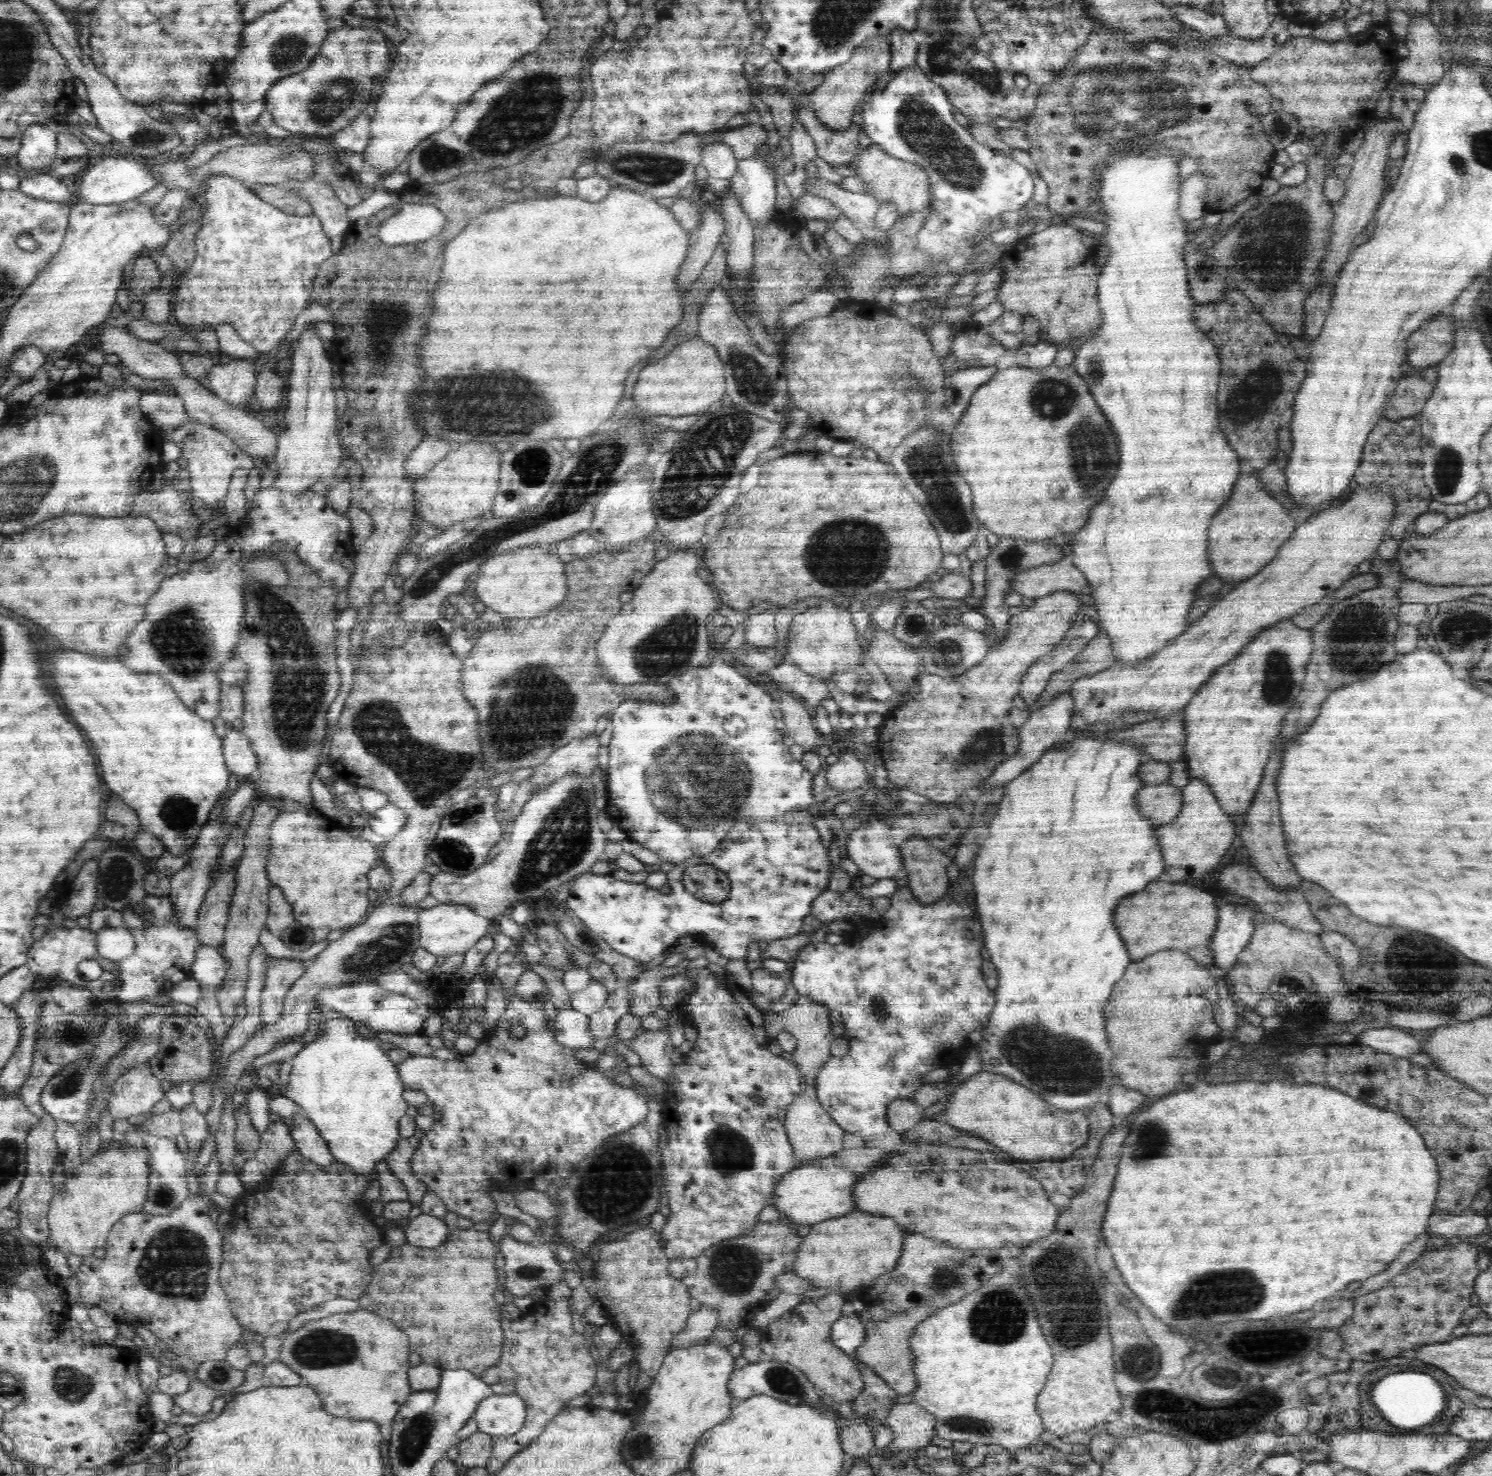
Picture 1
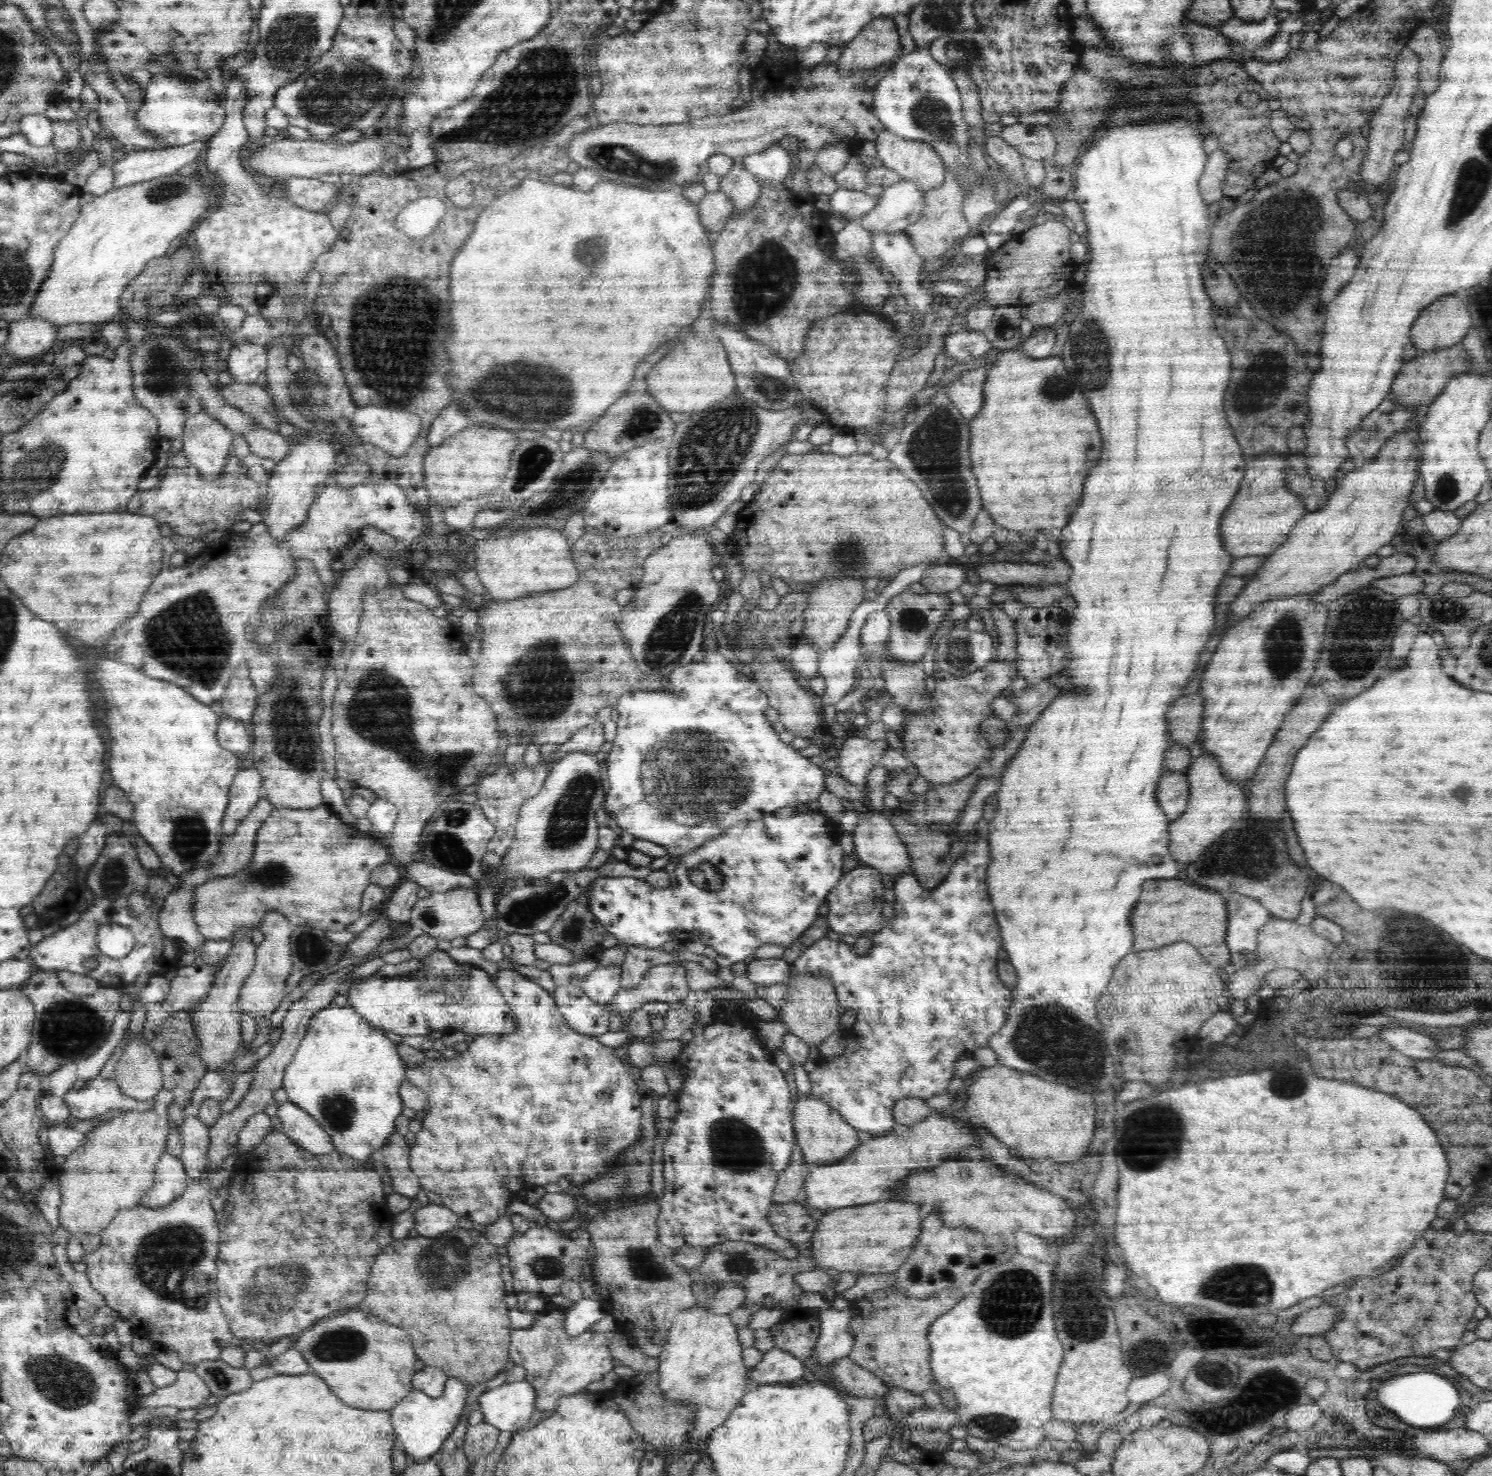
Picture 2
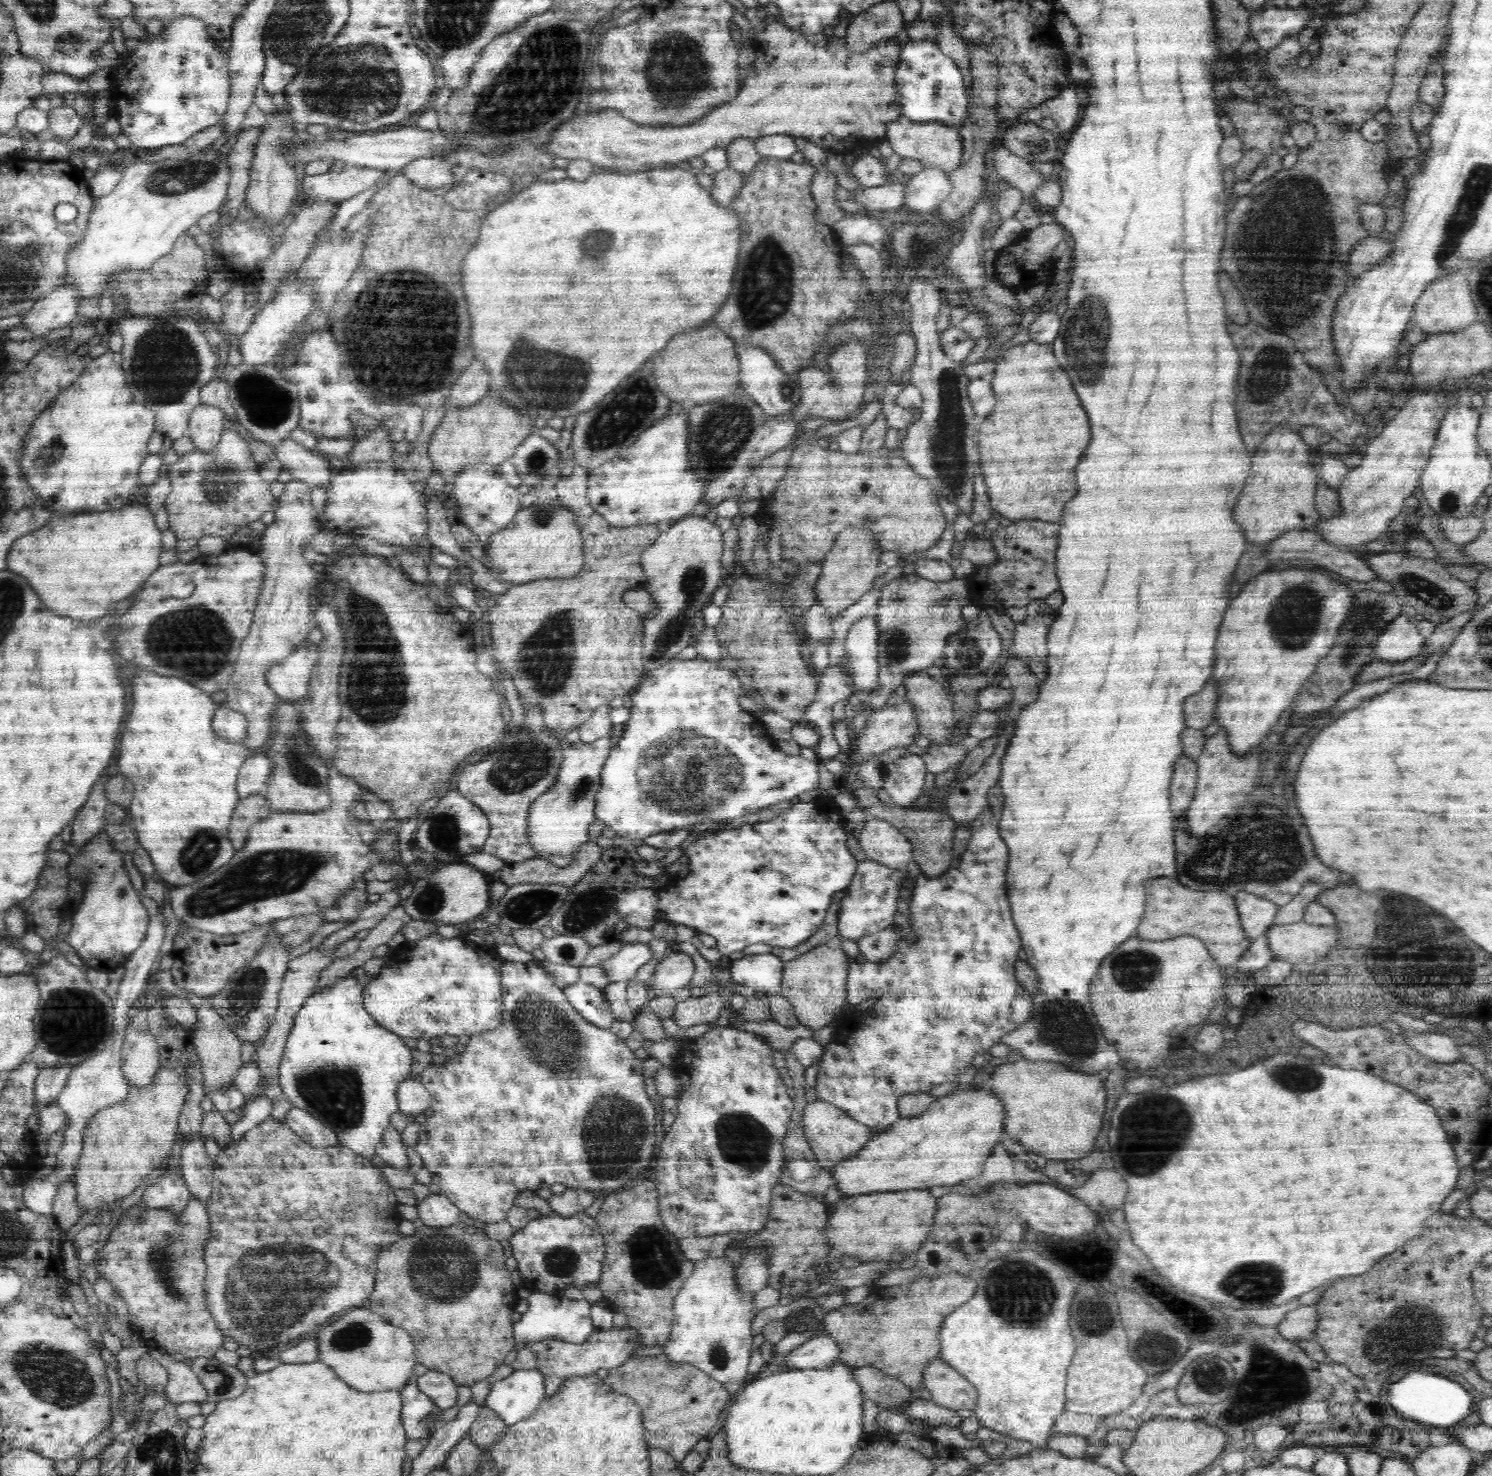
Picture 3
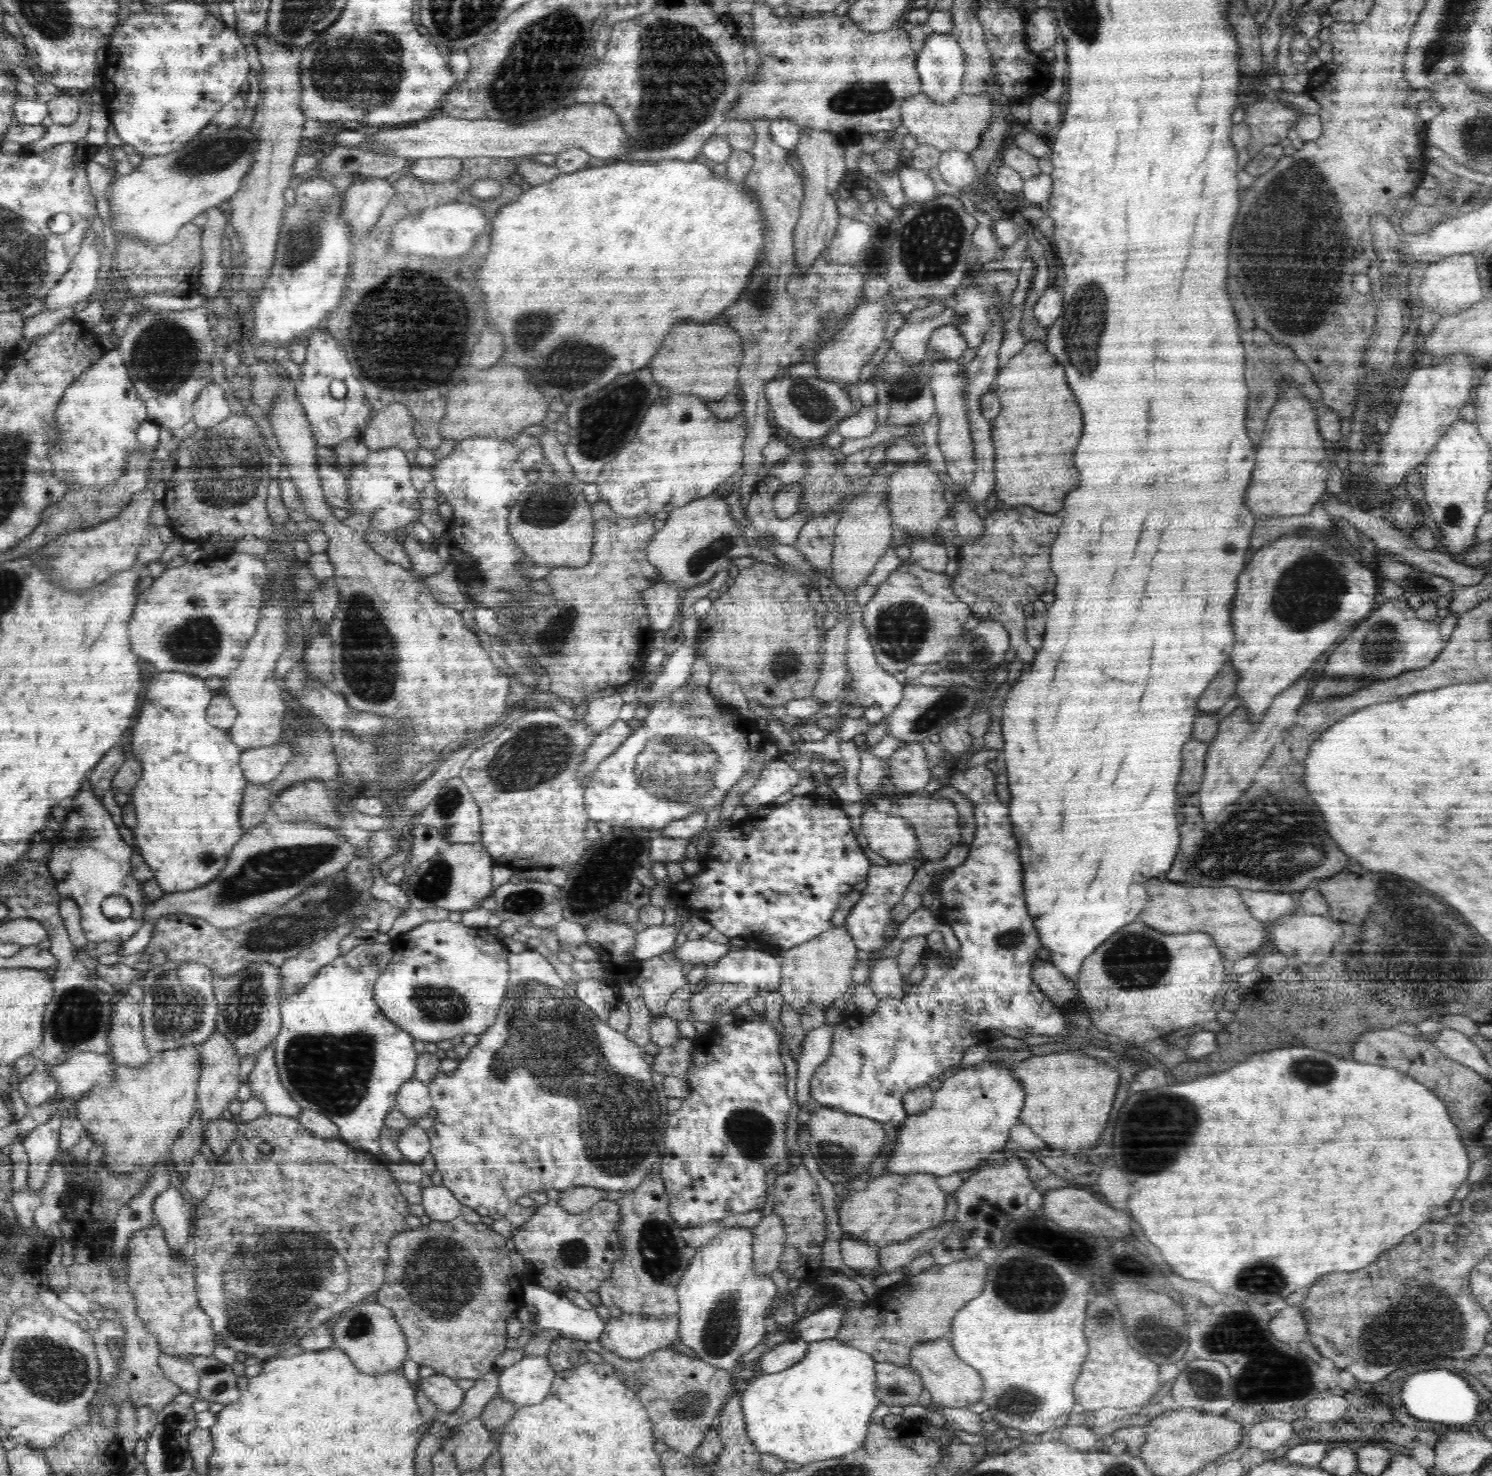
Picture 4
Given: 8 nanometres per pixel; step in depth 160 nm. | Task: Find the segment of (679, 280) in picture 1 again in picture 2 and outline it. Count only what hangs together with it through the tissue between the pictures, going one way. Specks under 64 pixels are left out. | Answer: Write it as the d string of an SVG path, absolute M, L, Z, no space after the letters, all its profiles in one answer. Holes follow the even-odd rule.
M721 190L708 193L701 199L697 208L701 222L707 228L707 232L712 234L714 240L724 230L726 222L735 212L731 198L728 198Z

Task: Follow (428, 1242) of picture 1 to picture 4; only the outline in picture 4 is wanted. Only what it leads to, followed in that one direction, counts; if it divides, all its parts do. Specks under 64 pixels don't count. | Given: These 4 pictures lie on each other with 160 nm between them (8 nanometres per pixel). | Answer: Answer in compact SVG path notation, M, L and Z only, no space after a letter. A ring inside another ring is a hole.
M432 1184L423 1189L422 1206L432 1221L454 1220L461 1217L460 1201L445 1186Z

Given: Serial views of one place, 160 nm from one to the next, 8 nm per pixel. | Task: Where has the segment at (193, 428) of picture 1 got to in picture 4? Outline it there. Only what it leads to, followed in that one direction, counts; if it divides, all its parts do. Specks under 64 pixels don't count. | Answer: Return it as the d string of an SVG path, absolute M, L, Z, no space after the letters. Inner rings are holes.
M210 382L194 400L193 421L197 428L208 430L230 416L230 407L220 385Z

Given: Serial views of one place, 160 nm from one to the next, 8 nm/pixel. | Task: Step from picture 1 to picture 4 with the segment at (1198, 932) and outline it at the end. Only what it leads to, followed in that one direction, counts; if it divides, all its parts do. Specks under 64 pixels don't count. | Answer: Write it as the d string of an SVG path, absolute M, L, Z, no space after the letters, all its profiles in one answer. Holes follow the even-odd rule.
M1156 878L1150 880L1146 888L1148 904L1136 922L1144 922L1164 934L1206 932L1215 940L1224 960L1236 962L1250 956L1270 939L1265 930L1266 921L1260 922L1251 912L1246 912L1248 907L1244 906L1236 888L1190 888L1174 882L1160 882Z

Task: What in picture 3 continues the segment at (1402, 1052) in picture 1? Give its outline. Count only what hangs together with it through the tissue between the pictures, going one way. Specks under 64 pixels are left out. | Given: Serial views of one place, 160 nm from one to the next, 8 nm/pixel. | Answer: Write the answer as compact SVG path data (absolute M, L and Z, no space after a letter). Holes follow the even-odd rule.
M1426 1030L1406 1038L1406 1041L1414 1050L1421 1052L1430 1060L1442 1063L1460 1061L1459 1046L1450 1036L1442 1032Z

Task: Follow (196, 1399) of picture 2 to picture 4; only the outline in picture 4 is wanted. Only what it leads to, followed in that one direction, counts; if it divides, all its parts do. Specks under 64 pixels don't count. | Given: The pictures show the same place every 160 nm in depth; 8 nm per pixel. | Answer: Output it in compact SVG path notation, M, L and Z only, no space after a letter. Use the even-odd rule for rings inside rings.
M161 1353L159 1367L174 1384L181 1388L182 1393L199 1392L199 1376L194 1365L183 1356L170 1356Z

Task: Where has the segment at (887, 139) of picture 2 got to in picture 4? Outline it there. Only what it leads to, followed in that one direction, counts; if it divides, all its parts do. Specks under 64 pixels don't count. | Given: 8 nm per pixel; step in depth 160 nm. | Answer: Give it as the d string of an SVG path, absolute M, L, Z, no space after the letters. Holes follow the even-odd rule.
M961 90L960 95L950 104L933 104L923 92L920 92L916 96L910 96L901 104L900 121L902 127L916 138L919 145L933 146L942 153L948 150L971 153L976 150L983 134L992 124L992 103L989 94L985 92L972 96Z

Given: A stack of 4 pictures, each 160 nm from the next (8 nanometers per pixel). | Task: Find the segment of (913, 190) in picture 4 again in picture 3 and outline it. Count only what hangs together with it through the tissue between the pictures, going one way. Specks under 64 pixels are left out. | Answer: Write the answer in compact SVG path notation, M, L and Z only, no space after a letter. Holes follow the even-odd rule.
M888 183L877 187L864 187L852 193L856 204L864 206L865 213L894 210L904 202L904 183Z

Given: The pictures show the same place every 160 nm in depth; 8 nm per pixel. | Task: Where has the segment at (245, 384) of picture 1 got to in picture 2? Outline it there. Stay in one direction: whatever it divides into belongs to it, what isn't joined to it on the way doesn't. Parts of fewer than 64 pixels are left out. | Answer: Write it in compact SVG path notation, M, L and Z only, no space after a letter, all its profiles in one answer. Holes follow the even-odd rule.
M248 341L234 343L229 358L223 365L229 376L238 382L254 384L267 367L267 351L263 345Z

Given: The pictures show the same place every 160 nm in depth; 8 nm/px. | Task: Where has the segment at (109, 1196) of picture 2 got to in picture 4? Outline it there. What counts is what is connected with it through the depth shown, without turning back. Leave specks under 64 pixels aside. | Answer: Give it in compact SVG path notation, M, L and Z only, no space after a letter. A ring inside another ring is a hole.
M186 1045L171 1051L153 1054L150 1062L140 1068L119 1065L116 1068L116 1087L97 1089L86 1099L76 1103L76 1119L96 1144L104 1145L101 1165L115 1176L126 1176L132 1170L151 1170L162 1158L170 1153L173 1142L180 1138L198 1108L197 1089L201 1073L201 1056L195 1045Z

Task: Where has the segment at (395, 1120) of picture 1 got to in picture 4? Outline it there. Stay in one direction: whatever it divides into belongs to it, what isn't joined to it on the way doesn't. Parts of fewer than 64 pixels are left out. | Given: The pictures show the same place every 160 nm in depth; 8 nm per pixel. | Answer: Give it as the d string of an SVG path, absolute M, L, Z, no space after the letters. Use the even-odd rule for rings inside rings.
M393 942L387 944L367 943L357 945L356 948L349 950L344 955L338 954L338 957L330 962L327 966L321 968L320 971L301 989L293 998L282 999L281 1005L281 1030L277 1037L273 1040L275 1059L277 1070L279 1072L279 1080L283 1088L290 1094L304 1110L317 1111L329 1118L339 1130L339 1138L348 1142L348 1146L357 1148L358 1150L368 1151L370 1154L381 1155L381 1144L379 1141L382 1128L385 1126L386 1115L395 1108L398 1092L404 1082L412 1080L415 1076L415 1064L418 1052L414 1049L415 1038L408 1032L396 1027L392 1021L386 1019L374 1000L374 988L380 974L385 970L386 966L392 962L394 958Z

